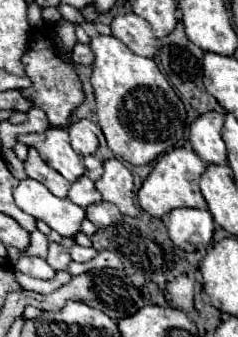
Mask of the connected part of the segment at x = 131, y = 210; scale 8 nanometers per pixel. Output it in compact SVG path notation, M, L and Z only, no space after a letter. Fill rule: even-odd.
M119 159L105 161L105 173L95 187L103 199L117 205L123 215L139 215L139 209L133 203L133 175Z

